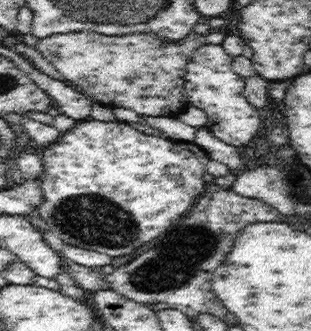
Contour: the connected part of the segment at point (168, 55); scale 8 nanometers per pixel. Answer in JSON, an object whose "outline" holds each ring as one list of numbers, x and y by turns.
{"outline":[[192,31,183,39,168,43,150,32,138,32,128,36,106,36,100,32,68,32,68,34,54,34,41,39,35,47,60,74,72,84,92,94,98,103,111,107,130,108,139,115,180,118,190,105,187,92,184,92,188,61,197,48,204,44,221,45,225,36,226,34,219,32,202,35]]}

